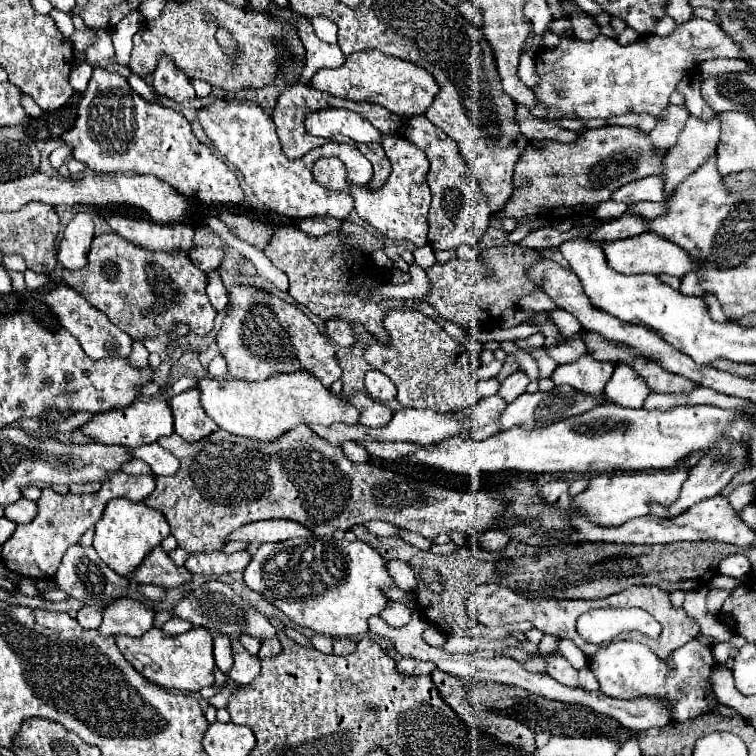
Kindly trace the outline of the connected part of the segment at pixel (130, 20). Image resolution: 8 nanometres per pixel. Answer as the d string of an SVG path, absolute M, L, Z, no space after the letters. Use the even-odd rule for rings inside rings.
M138 10L128 12L116 26L112 32L112 42L114 42L114 62L120 66L128 64L130 58L130 50L132 50L132 36L136 34L136 28L142 24L144 16Z

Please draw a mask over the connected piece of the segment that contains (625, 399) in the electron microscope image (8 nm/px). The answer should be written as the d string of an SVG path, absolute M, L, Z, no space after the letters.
M618 364L604 392L608 400L614 404L628 408L642 408L646 396L650 394L650 388L648 384L644 384L642 376L634 372L634 368L628 368L628 364Z

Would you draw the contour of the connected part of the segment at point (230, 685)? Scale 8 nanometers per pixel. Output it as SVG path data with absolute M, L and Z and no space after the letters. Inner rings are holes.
M228 679L227 685L215 696L208 698L208 704L214 708L220 709L227 706L229 697L238 689L239 684Z

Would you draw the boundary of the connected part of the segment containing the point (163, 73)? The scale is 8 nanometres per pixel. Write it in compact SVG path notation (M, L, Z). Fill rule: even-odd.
M162 56L158 60L158 66L152 74L152 86L158 94L174 100L174 102L186 102L186 100L194 100L196 92L188 80L186 74L182 74L182 70L176 68L176 64Z

